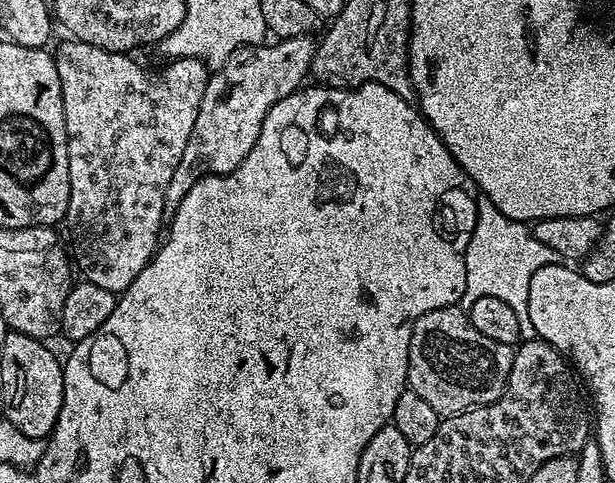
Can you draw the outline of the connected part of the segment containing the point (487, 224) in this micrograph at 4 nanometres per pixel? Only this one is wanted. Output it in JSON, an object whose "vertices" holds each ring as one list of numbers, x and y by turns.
{"vertices":[[479,198,478,220,466,250,466,284,461,306,469,309,476,297,497,297,516,312,522,339,533,339,532,317,528,317,528,285,536,269,557,262,559,257,556,249,548,249,548,245,536,241,533,230,527,224,504,217,504,213,500,213,492,201]]}

